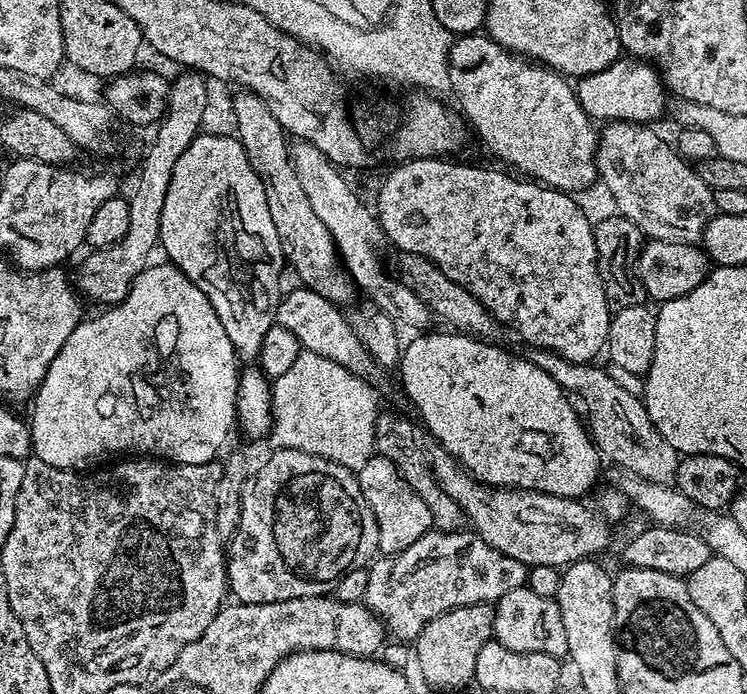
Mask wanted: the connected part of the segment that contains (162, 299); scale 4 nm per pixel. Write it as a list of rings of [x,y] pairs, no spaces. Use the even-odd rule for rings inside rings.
[[[153,263],[144,268],[142,274],[138,274],[138,278],[134,278],[134,282],[121,304],[109,307],[101,316],[96,316],[93,320],[81,319],[70,334],[70,338],[66,338],[62,350],[58,350],[54,362],[50,362],[44,380],[36,389],[34,399],[31,401],[31,404],[33,403],[32,416],[30,415],[32,450],[34,455],[42,458],[42,462],[50,462],[50,466],[55,468],[76,470],[84,466],[80,464],[88,464],[91,460],[98,459],[99,456],[159,458],[174,464],[205,464],[221,455],[220,447],[227,442],[232,428],[234,432],[236,424],[236,395],[241,374],[241,369],[236,368],[238,357],[229,336],[226,335],[222,322],[218,322],[218,314],[214,310],[214,306],[210,306],[206,294],[202,294],[202,290],[198,290],[198,286],[194,286],[194,282],[190,282],[190,278],[186,278],[184,271],[175,264],[163,263]]]

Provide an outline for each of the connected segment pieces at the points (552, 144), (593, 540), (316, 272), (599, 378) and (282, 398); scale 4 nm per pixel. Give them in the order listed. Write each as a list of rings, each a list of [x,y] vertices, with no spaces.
[[[487,34],[456,36],[452,42],[452,52],[448,55],[448,63],[452,66],[451,91],[456,92],[460,99],[459,111],[470,125],[471,131],[475,135],[477,132],[481,142],[501,160],[501,165],[509,164],[504,166],[509,169],[517,168],[512,170],[521,177],[531,178],[557,192],[580,194],[576,192],[597,183],[598,128],[588,111],[580,104],[578,92],[568,85],[571,83],[561,73],[506,51]]]
[[[429,443],[426,451],[434,478],[442,486],[442,490],[450,494],[450,498],[454,498],[458,506],[462,506],[464,515],[476,535],[490,546],[494,546],[494,550],[502,550],[502,554],[522,562],[529,569],[536,566],[563,569],[569,564],[577,564],[580,560],[599,557],[599,552],[612,540],[612,532],[608,529],[611,528],[609,521],[605,520],[595,507],[587,508],[579,499],[567,500],[554,494],[535,492],[532,488],[495,488],[492,484],[481,484],[440,444]]]
[[[247,90],[237,91],[232,100],[232,108],[236,111],[235,135],[240,145],[246,150],[262,186],[266,190],[266,204],[270,206],[270,218],[274,218],[274,226],[278,229],[280,241],[286,253],[287,263],[296,271],[296,276],[303,287],[322,294],[332,304],[347,306],[358,289],[352,283],[345,265],[336,250],[336,243],[330,230],[314,214],[306,193],[302,191],[302,182],[298,182],[298,174],[294,174],[290,140],[278,118],[270,114],[270,106],[258,98],[258,94]]]
[[[544,348],[535,349],[531,353],[530,359],[542,370],[546,370],[546,374],[550,374],[550,378],[554,378],[554,382],[562,385],[565,392],[569,394],[580,392],[581,398],[584,399],[585,409],[583,408],[583,411],[586,413],[586,427],[592,441],[596,443],[596,449],[601,454],[606,453],[607,459],[609,456],[620,467],[621,473],[629,472],[638,478],[646,478],[646,482],[675,485],[678,466],[682,459],[681,453],[676,452],[674,446],[670,446],[670,442],[666,442],[666,438],[662,438],[662,434],[658,434],[658,430],[650,422],[650,414],[646,410],[643,399],[630,394],[630,390],[626,390],[623,386],[618,386],[618,382],[607,367],[605,369],[595,368],[597,365],[592,362],[575,364],[559,356],[557,352],[547,352]]]
[[[333,360],[329,364],[294,364],[286,374],[275,377],[272,385],[272,430],[270,440],[276,448],[306,450],[306,454],[318,454],[330,462],[359,470],[368,460],[360,460],[360,448],[368,448],[370,455],[377,455],[376,419],[381,416],[377,389],[360,376],[343,368]]]

